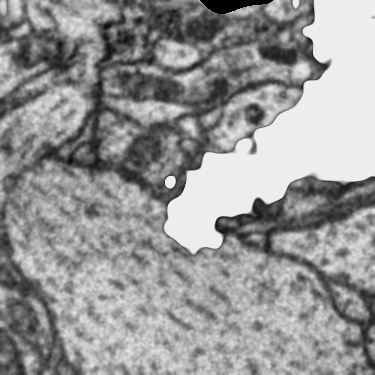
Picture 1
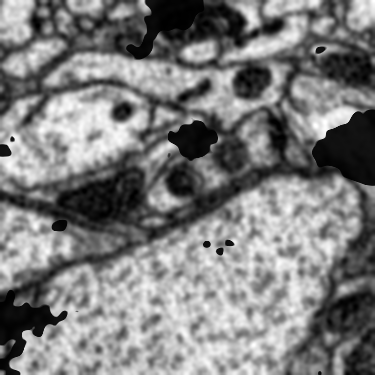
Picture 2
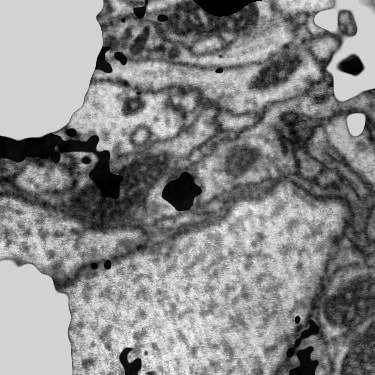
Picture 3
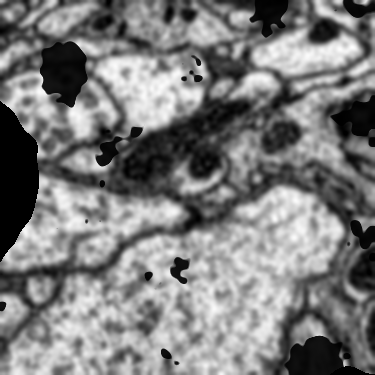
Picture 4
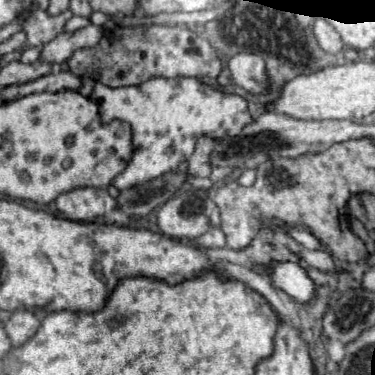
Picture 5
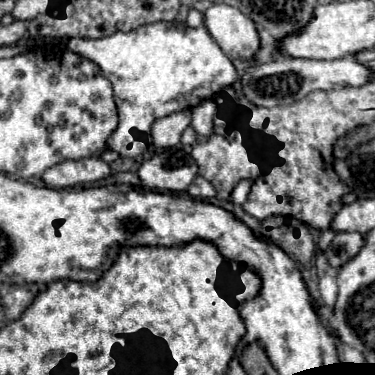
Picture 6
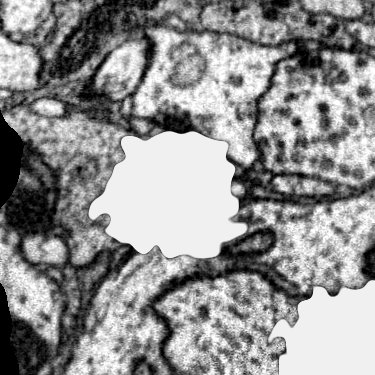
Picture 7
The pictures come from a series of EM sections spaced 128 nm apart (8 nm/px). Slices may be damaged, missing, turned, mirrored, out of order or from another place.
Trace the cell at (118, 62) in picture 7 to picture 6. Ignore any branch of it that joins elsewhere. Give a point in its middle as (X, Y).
(236, 34)

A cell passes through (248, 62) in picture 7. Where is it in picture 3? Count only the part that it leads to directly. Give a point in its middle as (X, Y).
(100, 117)

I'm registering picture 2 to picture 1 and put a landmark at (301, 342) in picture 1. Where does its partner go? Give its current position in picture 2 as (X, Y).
(73, 342)

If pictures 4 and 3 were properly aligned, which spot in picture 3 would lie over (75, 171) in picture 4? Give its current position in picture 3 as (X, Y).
(51, 196)

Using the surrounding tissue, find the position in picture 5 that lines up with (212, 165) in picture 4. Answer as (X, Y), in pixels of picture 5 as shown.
(198, 208)

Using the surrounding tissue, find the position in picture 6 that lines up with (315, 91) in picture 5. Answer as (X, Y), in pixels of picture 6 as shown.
(283, 34)

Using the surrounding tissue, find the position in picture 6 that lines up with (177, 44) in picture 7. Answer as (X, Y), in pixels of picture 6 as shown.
(199, 23)

